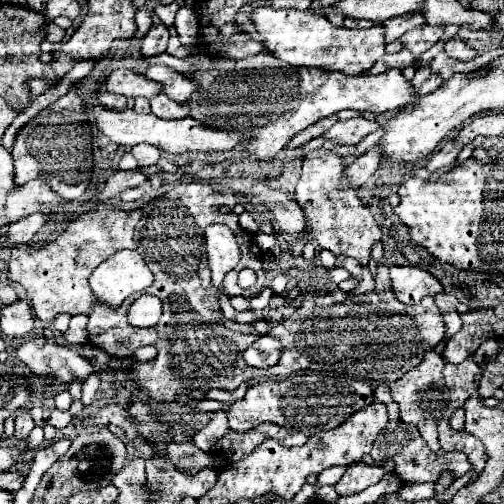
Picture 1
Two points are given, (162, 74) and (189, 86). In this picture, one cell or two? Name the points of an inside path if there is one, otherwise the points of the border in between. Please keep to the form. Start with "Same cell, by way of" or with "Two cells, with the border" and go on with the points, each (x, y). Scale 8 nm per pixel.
Same cell, by way of (177, 79)

